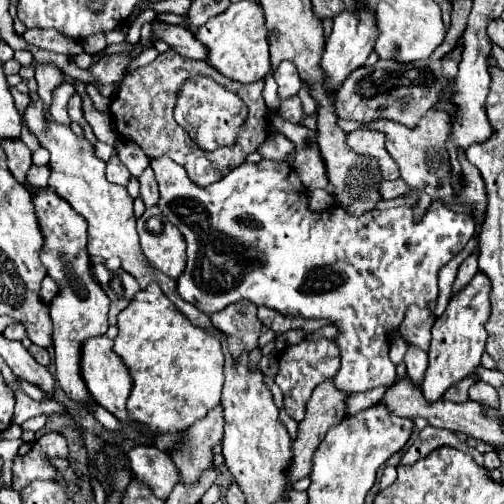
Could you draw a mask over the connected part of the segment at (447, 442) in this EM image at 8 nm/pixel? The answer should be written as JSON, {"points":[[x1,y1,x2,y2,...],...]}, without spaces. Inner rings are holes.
{"points":[[426,426,424,430,420,430,420,434,418,434,418,438,416,440,420,440,420,442,414,442,410,448,408,448,408,452,402,456,402,462,404,464,414,464,416,460,420,460,420,458,424,458,424,456,428,456,432,450,436,450,436,448,440,448,440,446,454,446,454,448,457,448,459,450,462,450,464,452,470,453,473,458,477,461,477,463,482,466,488,476,494,480,497,483,503,483,502,480,502,474,500,469,494,469,494,470,487,470,484,467,484,456,479,451,477,451,475,448,469,446,466,442,460,442,452,432,448,432,448,430,438,430,438,428,434,428,434,426]]}

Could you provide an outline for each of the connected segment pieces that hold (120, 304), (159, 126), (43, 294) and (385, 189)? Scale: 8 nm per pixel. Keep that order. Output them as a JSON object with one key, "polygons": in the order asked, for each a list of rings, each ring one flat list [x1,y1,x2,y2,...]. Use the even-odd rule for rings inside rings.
{"polygons":[[[96,264,94,274,100,286,104,288,106,296,110,298,108,320,110,324,116,324,116,316,130,304,130,298,134,298,134,294,138,294,142,288,136,278,132,274,126,274,122,268,110,272,104,264]],[[168,50,168,52,160,54,150,66,138,68,124,76,124,80,120,82,120,92,112,100,110,114,114,120,116,132,120,136,136,142,152,158,168,154,174,162,178,162,180,166,186,168,188,176,194,184,210,186,212,182,222,180,238,164,242,164,246,160,246,156,250,152,256,152,258,144,264,142,264,128,268,126,268,122,266,122,266,102,262,98,262,90,264,90,264,80,258,80,254,84,238,84,238,82,226,80,222,74,214,72,214,68,210,68,204,60,190,60,190,58,180,56,174,50],[194,76,208,76,208,78,216,80,230,92,238,94,240,100,248,106,246,124,242,126,242,132,234,146,224,146,222,150,206,152,206,150,198,148,194,144,194,140,184,132,184,128,180,128,176,124,174,104,178,100,178,92,182,90,182,84,186,84,186,80,190,80]],[[46,276,46,278,42,280,42,290,40,290,40,298,42,298,42,302,50,302,50,300,56,296,56,292,58,292,56,282,54,282,50,276]],[[398,178,398,180,394,180,394,182,382,180,378,192,382,192,382,198,398,198,398,196,404,196,406,190,408,190,406,182,404,182,402,178]]]}

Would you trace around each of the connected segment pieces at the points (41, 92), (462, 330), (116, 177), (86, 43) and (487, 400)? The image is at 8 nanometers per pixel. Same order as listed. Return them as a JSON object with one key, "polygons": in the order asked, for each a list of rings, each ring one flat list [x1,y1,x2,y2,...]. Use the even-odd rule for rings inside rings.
{"polygons":[[[36,62,36,76,34,76,34,78,36,78,36,82,38,82,38,96,40,96,40,100,44,102,46,110,50,110,54,90,56,90,60,84,66,82,66,80,64,80,64,72,62,72,58,66,50,64,50,62,46,62,46,64]],[[476,272,476,276,450,298,446,312,432,326,432,342,428,350,430,364,422,384,426,400,430,402,440,400,448,386,466,378,480,364,486,344,484,324,488,318,490,318,490,278,486,278,484,272]],[[112,156,112,158,106,162,106,178,108,178,110,182,114,182,114,184,126,186,128,180,130,180,130,172,128,172,128,168,126,168,116,156]],[[103,33,88,36,81,41,81,44,84,46,84,52,90,55,99,53,107,46,106,37]],[[478,380,472,388,470,388,470,400,480,402,480,404,488,404,488,406,498,406,498,394,494,390,494,386]]]}

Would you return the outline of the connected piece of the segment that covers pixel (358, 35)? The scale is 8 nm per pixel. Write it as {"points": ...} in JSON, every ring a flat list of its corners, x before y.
{"points":[[358,8,358,14,342,12,334,18,334,28,332,28,330,38,326,40,324,54,320,60,320,68,324,72,324,88,328,92,336,92,356,68,364,66,366,58,370,56,374,48,374,40,376,40,376,20,368,8,364,10]]}

